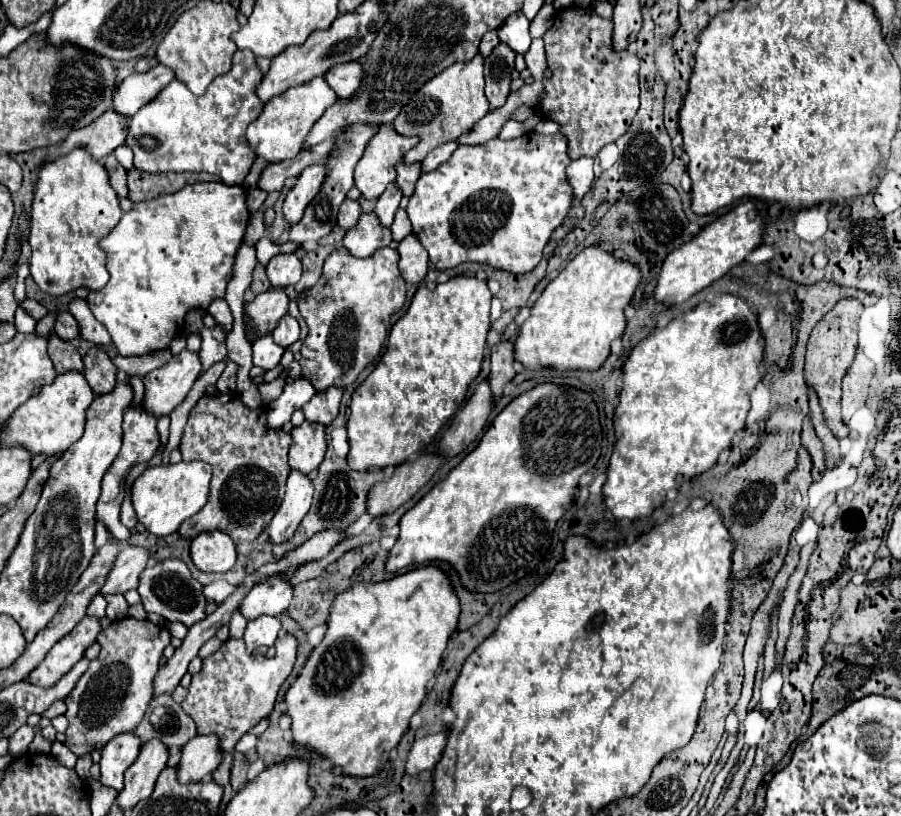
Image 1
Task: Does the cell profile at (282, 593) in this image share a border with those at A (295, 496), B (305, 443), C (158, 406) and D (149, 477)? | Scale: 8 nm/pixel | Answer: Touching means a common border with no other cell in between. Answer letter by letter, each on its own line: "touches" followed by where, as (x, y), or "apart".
A: apart
B: apart
C: apart
D: apart

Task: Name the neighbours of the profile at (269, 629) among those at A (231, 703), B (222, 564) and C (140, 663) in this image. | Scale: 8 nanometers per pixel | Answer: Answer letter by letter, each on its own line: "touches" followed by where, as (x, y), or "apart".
A: touches (245, 646)
B: apart
C: apart

